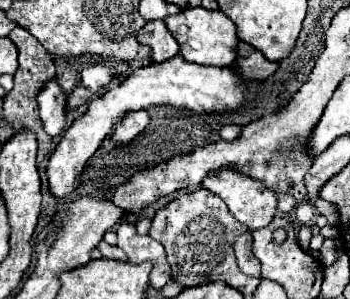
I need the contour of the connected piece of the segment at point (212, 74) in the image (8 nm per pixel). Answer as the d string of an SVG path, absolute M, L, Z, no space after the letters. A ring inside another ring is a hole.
M181 55L163 63L151 63L147 67L135 69L123 83L115 85L105 95L93 99L89 103L89 111L83 117L75 119L73 125L61 137L57 149L53 151L47 163L47 179L51 195L55 199L61 199L71 191L75 191L77 177L81 175L85 163L93 157L101 141L109 135L109 129L123 117L123 113L135 109L147 109L151 105L187 107L197 113L237 109L243 103L243 85L237 81L237 77L239 75L235 75L233 67L203 67L183 61Z

